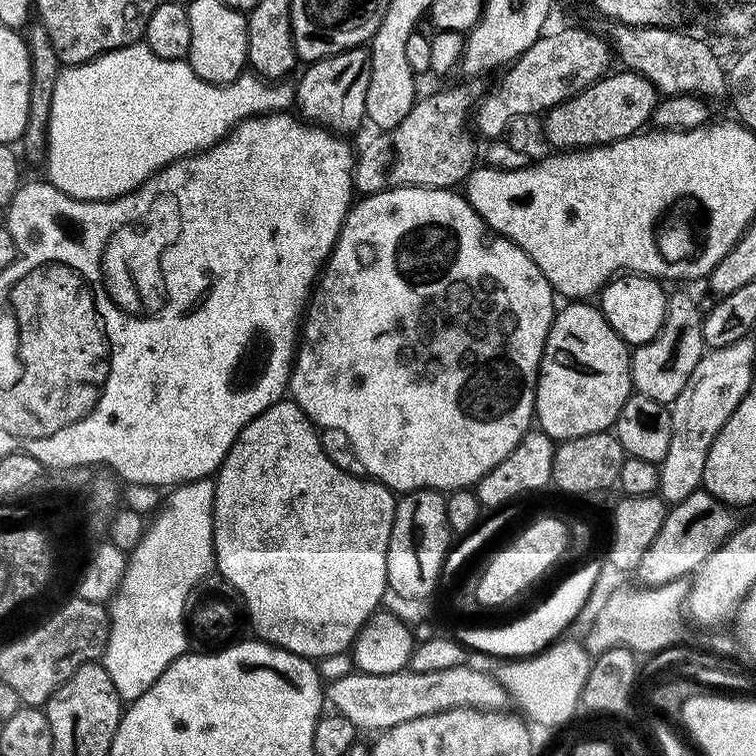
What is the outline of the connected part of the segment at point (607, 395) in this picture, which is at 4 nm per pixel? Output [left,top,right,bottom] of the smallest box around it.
[536,302,633,441]

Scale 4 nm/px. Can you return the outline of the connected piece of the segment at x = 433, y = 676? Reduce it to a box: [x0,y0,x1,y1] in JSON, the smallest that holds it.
[325,664,510,731]

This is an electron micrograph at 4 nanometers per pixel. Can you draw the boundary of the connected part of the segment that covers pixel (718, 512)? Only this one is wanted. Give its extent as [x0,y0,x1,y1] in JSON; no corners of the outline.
[635,490,736,588]

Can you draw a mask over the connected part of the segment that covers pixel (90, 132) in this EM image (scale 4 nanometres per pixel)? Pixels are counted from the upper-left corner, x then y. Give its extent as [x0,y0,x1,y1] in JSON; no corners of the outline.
[46,42,296,200]

